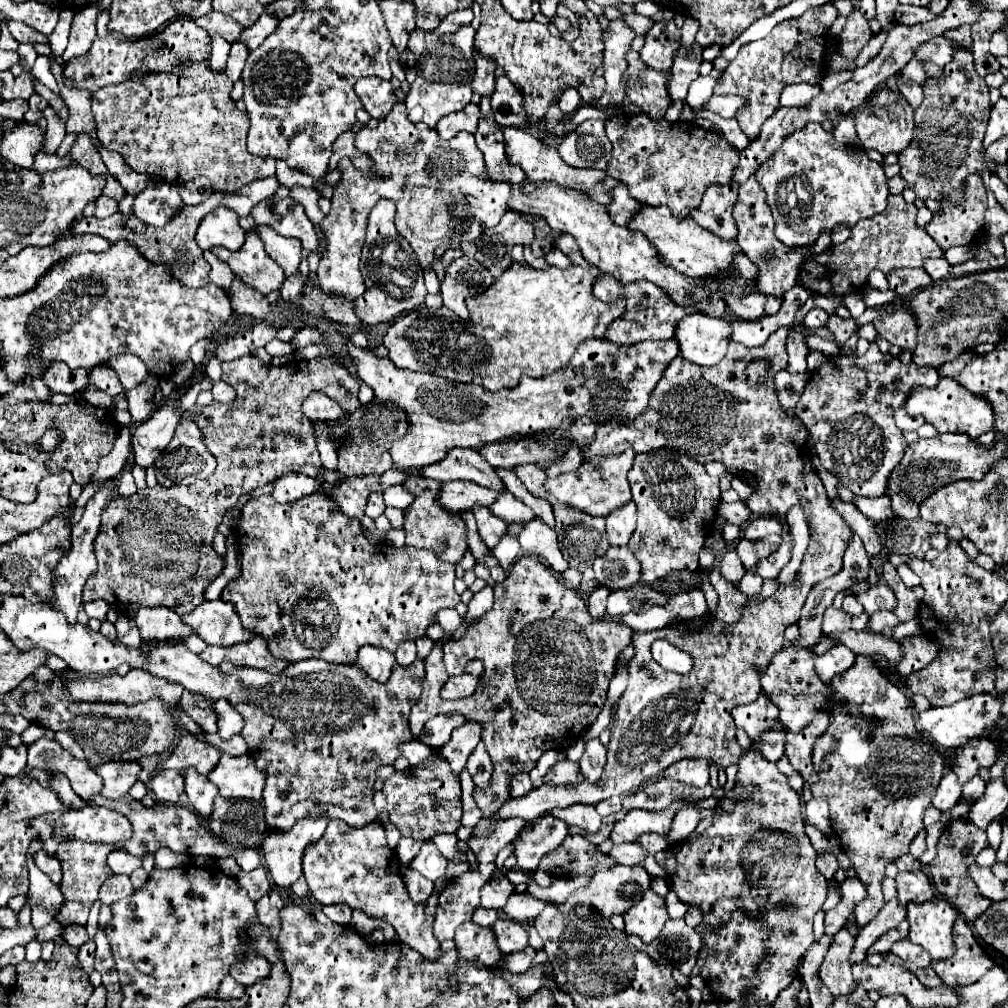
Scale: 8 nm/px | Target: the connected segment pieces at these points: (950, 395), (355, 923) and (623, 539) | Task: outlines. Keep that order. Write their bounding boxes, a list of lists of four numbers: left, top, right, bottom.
[[906,376,994,440],[350,910,399,942],[606,502,636,546]]

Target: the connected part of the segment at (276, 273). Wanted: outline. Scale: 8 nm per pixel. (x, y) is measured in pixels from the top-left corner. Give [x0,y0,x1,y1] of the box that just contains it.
[210,232,284,296]

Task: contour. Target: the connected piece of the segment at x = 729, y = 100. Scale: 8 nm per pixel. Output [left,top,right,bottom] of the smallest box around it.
[694,96,744,118]

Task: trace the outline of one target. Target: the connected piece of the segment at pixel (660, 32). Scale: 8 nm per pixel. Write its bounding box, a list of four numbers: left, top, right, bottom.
[640,22,680,72]

